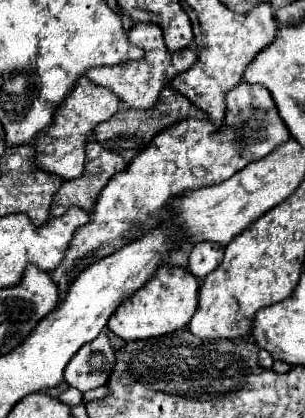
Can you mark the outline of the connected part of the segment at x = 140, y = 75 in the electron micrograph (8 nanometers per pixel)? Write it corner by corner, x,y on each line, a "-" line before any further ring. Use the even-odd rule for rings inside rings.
135,23
129,31
129,41
133,45
143,47
143,51
145,51
143,59
127,61
127,63
121,63
115,67
93,67
91,71
85,73
85,77
95,85
111,89
131,109
151,109
155,105
155,101
159,99
161,89
165,85
169,85
173,75
187,71
197,61
197,53
189,47
183,51
175,51
175,53
169,51
163,41
161,27
153,25
153,23

